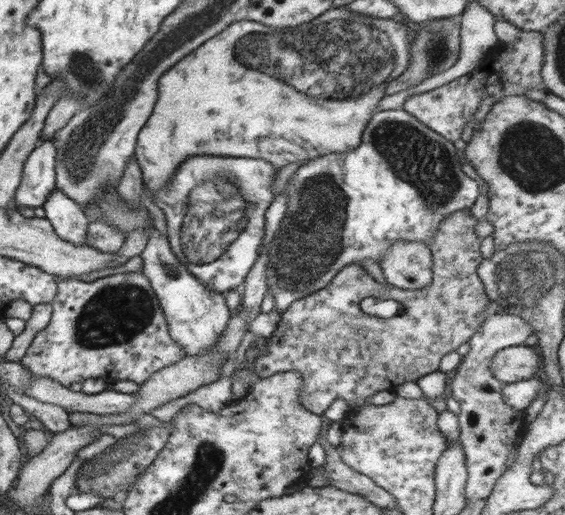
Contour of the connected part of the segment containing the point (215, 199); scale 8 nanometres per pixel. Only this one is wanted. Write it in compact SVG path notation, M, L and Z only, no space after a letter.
M188 157L172 174L166 187L162 187L154 201L164 212L171 251L178 261L185 261L188 271L209 290L226 295L230 289L241 289L249 269L258 260L258 247L265 234L265 211L275 199L272 184L278 168L264 159L248 157Z

